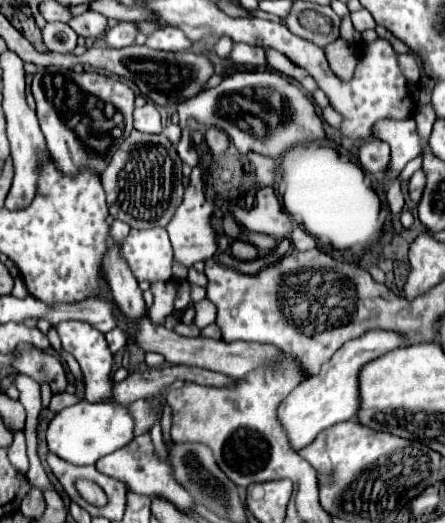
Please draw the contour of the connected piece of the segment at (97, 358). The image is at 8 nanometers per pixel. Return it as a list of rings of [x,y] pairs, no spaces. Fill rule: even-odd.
[[[61,321],[57,325],[61,345],[65,351],[69,351],[81,365],[81,371],[85,375],[85,399],[89,403],[115,403],[113,399],[113,381],[111,377],[111,365],[113,365],[113,353],[107,347],[105,335],[97,331],[93,325],[85,321]]]

